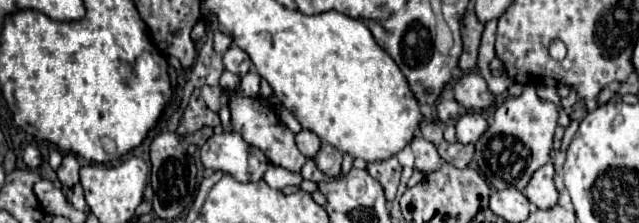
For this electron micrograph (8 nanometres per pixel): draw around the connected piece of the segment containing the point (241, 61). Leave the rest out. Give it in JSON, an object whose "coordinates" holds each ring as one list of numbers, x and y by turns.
{"coordinates":[[237,45,229,47,229,51,223,57,223,63,225,63,225,69,235,75,245,75,245,73,249,73,249,67,251,67,251,59]]}

